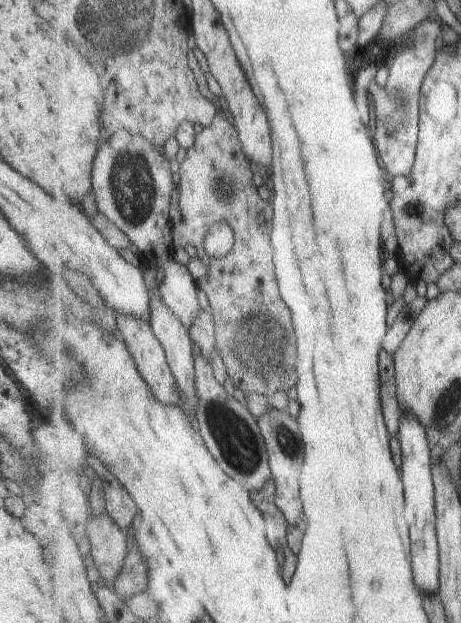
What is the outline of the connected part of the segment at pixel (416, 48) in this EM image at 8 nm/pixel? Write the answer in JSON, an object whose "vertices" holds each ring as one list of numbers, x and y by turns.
{"vertices":[[430,18,426,20,416,31,412,34,416,35,416,40,407,46,404,50,401,50,398,54,393,53,392,60,389,62,390,77,385,87,379,85,375,81,371,88,367,91,369,96,373,97,375,102,374,111,370,111,371,114,377,118,377,133,376,141,379,143,380,153,383,155,383,160,388,168,389,173,394,176,409,176,413,174,418,161,418,152,420,145,420,136,422,131,422,90,429,76,431,69,435,66,437,59,439,58,439,37,443,33,443,25,439,23,438,18]]}

